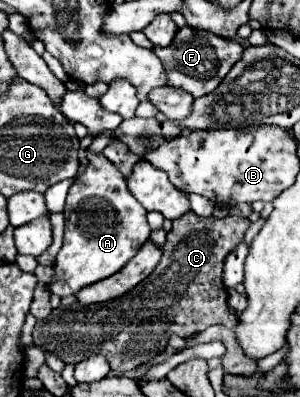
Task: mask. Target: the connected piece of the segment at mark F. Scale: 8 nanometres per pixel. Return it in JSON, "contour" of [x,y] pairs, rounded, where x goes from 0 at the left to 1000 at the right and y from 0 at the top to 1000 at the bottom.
{"contour":[[[617,65],[617,71],[597,71],[590,91],[577,96],[577,111],[550,121],[517,116],[510,131],[530,141],[530,151],[557,176],[557,212],[583,222],[610,222],[643,247],[663,247],[710,232],[730,217],[730,207],[763,181],[763,171],[803,146],[810,116],[783,101],[757,101],[683,76]]]}

